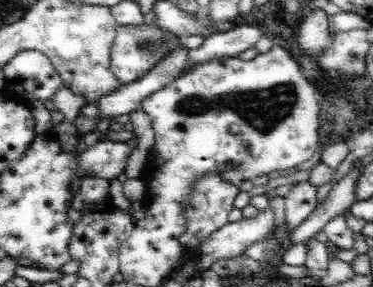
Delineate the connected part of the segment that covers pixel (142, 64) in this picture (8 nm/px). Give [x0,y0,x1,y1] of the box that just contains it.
[111,23,179,85]

